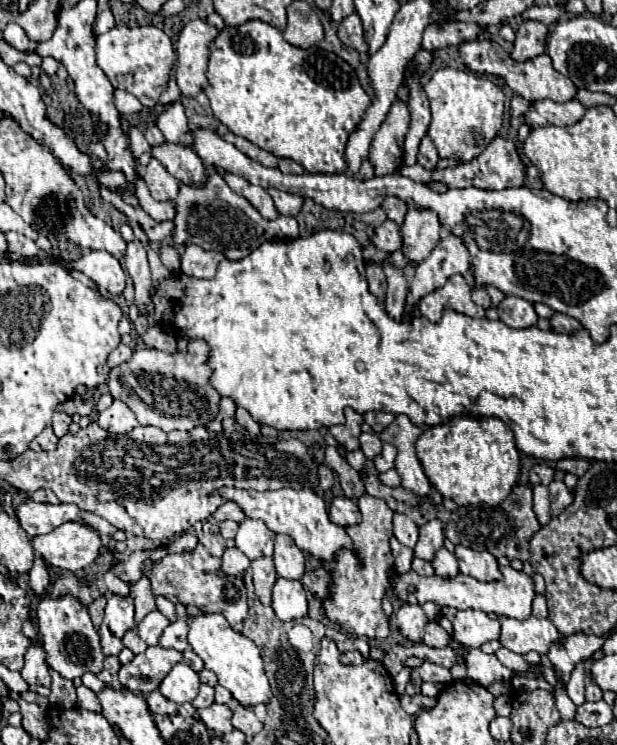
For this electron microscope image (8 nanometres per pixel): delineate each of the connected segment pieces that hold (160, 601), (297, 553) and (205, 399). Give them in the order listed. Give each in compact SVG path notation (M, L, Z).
M157 596L155 598L155 602L157 602L157 610L161 612L161 614L165 614L169 620L177 620L177 610L175 610L175 604L173 602L169 602L167 598L163 598L163 596Z
M287 534L275 536L275 568L281 578L301 580L305 572L305 554L297 548L297 544Z
M189 340L185 354L167 354L155 348L135 350L131 360L109 370L109 392L133 410L141 426L157 426L165 432L191 430L213 420L219 410L221 396L209 386L207 356L209 346L203 340Z

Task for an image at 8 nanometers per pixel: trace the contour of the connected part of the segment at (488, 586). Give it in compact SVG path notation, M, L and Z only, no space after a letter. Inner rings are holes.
M503 566L503 580L499 582L479 582L471 576L455 576L453 580L441 580L439 576L423 578L417 572L405 572L397 580L397 574L391 578L395 586L395 594L399 600L409 602L409 604L425 604L425 602L435 602L437 606L451 606L457 610L481 610L481 612L495 612L497 616L507 616L507 618L517 618L525 620L531 616L531 602L535 598L535 586L533 578L527 576L523 570L513 570L511 566ZM415 586L415 594L409 594L407 590Z

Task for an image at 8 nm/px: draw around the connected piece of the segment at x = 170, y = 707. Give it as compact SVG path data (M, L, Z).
M153 690L147 694L147 704L149 704L149 710L155 714L155 716L171 716L171 714L177 714L179 712L179 706L167 698L163 698L159 694L159 690Z

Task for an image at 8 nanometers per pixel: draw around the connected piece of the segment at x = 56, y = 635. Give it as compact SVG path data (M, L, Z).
M73 596L63 598L41 598L37 608L39 618L39 638L47 652L47 664L51 670L59 672L63 678L81 678L85 672L101 672L105 654L99 644L99 634L89 618L87 608Z

